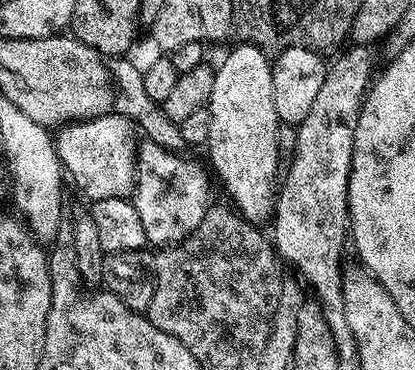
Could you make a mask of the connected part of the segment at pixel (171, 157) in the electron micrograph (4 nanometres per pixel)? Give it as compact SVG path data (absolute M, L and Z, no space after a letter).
M147 138L136 145L136 178L130 199L138 210L138 219L142 221L142 230L146 230L148 244L152 246L180 243L193 235L209 215L207 178L190 161L178 156L175 151L158 146Z

